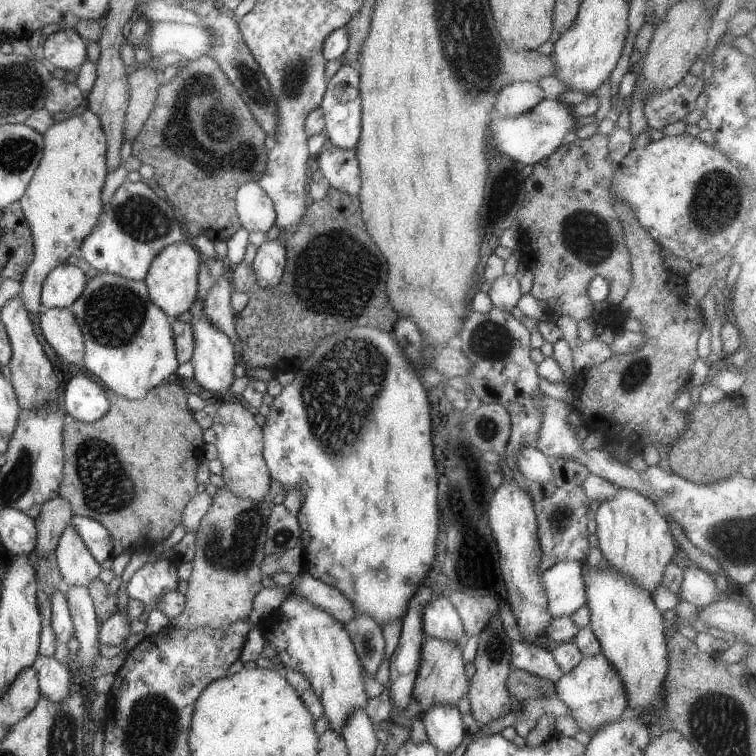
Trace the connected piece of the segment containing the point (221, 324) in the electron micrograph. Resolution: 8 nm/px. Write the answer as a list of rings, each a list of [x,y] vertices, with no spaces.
[[[228,270],[214,278],[214,284],[202,302],[202,313],[214,327],[217,327],[232,343],[237,345],[238,336],[234,329],[234,310],[230,305],[232,291]]]

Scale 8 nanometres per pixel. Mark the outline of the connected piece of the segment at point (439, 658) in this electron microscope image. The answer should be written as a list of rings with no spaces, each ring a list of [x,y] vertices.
[[[424,637],[420,648],[420,659],[416,677],[410,692],[411,697],[420,708],[420,719],[423,713],[434,705],[456,706],[460,698],[467,694],[468,674],[463,670],[462,649],[455,643],[433,637]]]

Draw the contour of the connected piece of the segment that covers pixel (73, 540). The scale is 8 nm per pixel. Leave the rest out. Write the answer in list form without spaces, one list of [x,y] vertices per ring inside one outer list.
[[[68,524],[63,529],[53,554],[63,587],[87,586],[100,571],[98,562],[91,556],[73,525]]]

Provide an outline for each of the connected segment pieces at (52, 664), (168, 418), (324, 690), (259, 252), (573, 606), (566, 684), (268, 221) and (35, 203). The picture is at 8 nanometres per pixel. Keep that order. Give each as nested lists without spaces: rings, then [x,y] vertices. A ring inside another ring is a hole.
[[[37,655],[30,666],[36,674],[40,694],[53,705],[59,705],[70,693],[69,670],[53,657]]]
[[[172,378],[138,399],[125,400],[109,392],[109,412],[93,424],[71,418],[65,423],[58,496],[69,502],[73,515],[92,518],[110,532],[114,556],[125,553],[130,556],[137,547],[147,550],[165,540],[171,530],[180,524],[182,508],[197,493],[195,476],[204,444],[203,430],[193,421],[193,412],[186,403],[187,397],[178,381]]]
[[[291,594],[278,610],[260,627],[264,644],[270,642],[285,670],[300,672],[312,686],[323,707],[328,728],[339,734],[348,716],[364,710],[369,699],[365,693],[360,660],[343,624],[330,617],[324,610],[310,605],[305,599]]]
[[[283,238],[264,241],[256,248],[250,267],[256,278],[256,288],[273,288],[281,278],[285,268],[286,250]]]
[[[561,561],[540,574],[546,596],[546,612],[551,618],[569,617],[585,604],[583,567],[584,563],[580,561]]]
[[[601,652],[592,657],[583,657],[569,672],[563,673],[559,680],[554,682],[554,690],[556,698],[567,706],[567,716],[581,724],[590,738],[605,723],[615,722],[628,714],[622,680]]]
[[[247,181],[237,189],[236,211],[240,226],[248,233],[259,231],[265,234],[274,226],[273,202],[256,181]]]
[[[88,108],[78,116],[53,123],[43,134],[42,157],[18,200],[29,225],[33,260],[21,280],[20,298],[27,312],[41,314],[40,288],[47,273],[75,250],[94,230],[102,211],[99,195],[106,167],[106,140],[97,115]]]

